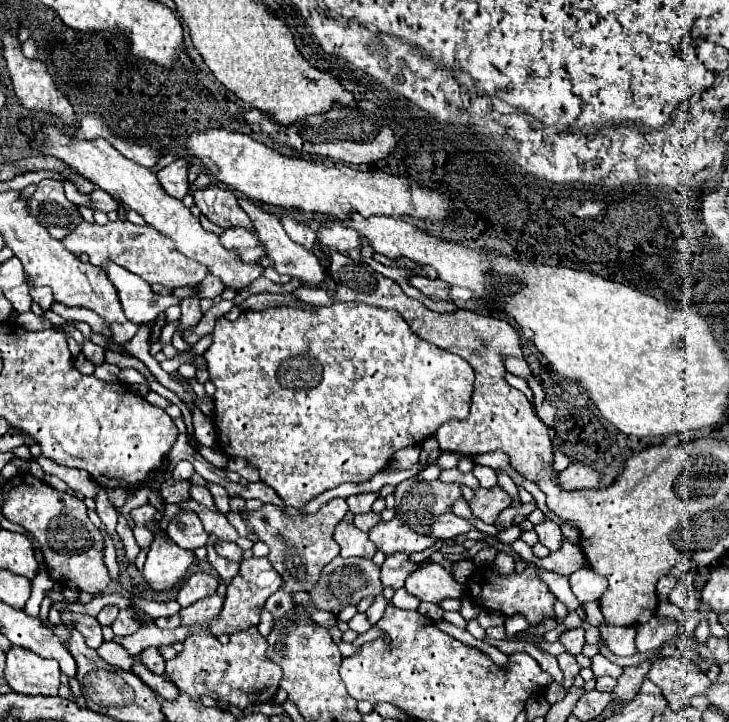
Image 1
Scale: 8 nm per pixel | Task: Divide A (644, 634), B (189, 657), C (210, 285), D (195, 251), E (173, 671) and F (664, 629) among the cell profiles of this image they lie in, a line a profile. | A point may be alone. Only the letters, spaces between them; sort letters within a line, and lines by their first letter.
A F
B E
C
D

